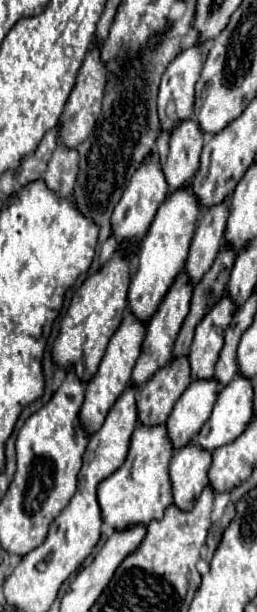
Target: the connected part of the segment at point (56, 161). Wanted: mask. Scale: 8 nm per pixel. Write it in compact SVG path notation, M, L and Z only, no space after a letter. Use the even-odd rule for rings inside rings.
M59 143L53 157L47 163L47 171L43 175L43 181L51 189L55 189L61 195L69 197L73 193L77 169L79 169L79 151L69 149L67 145Z

